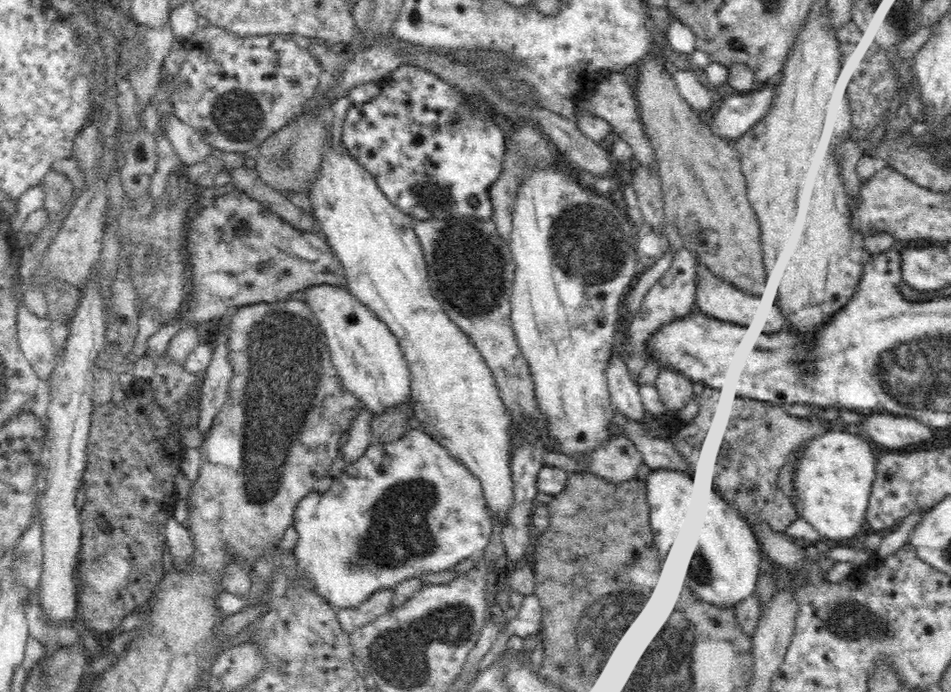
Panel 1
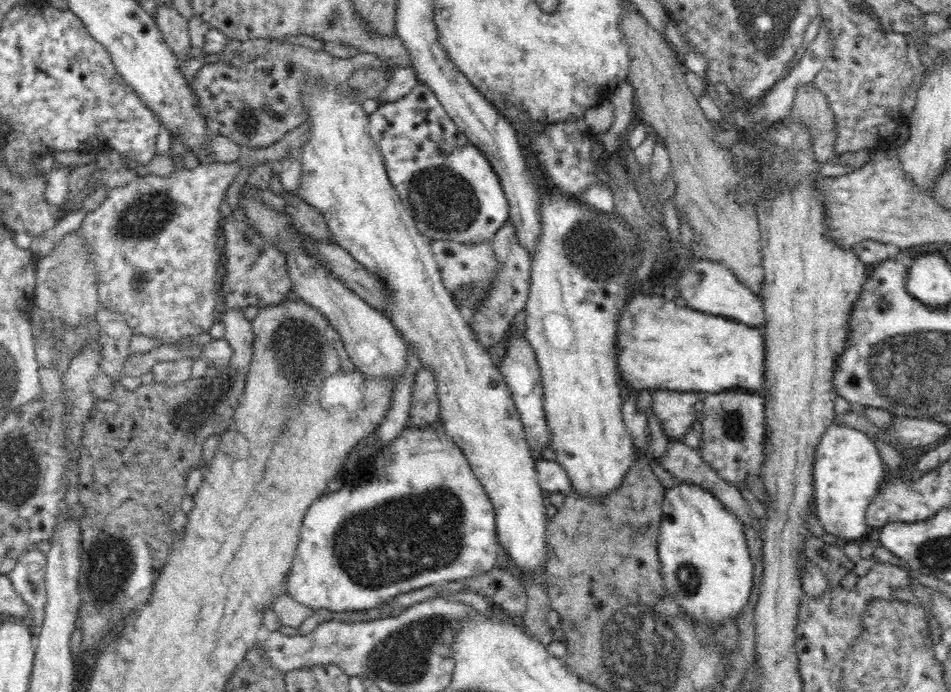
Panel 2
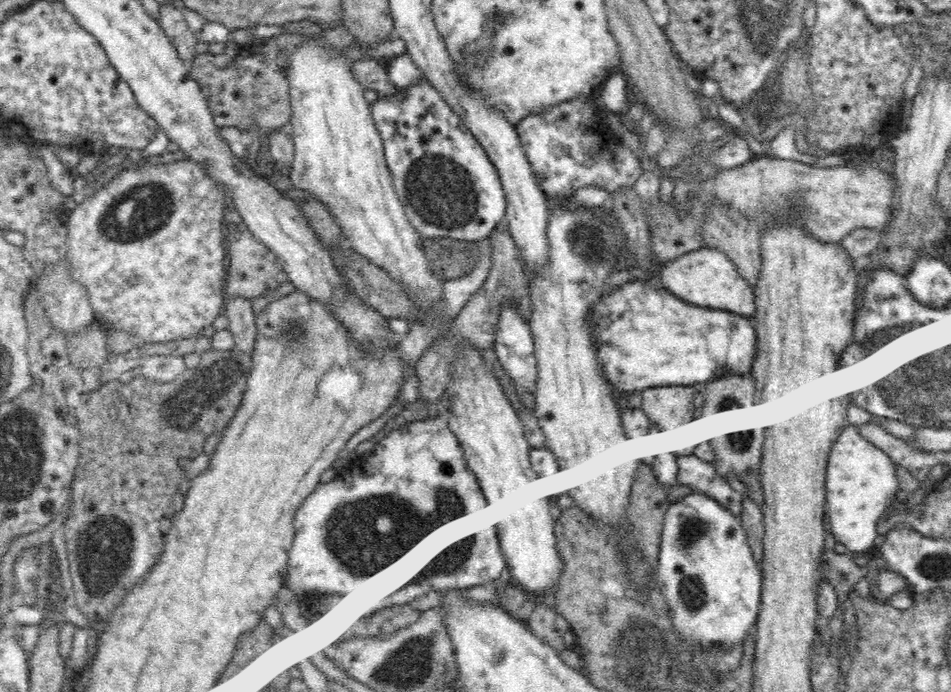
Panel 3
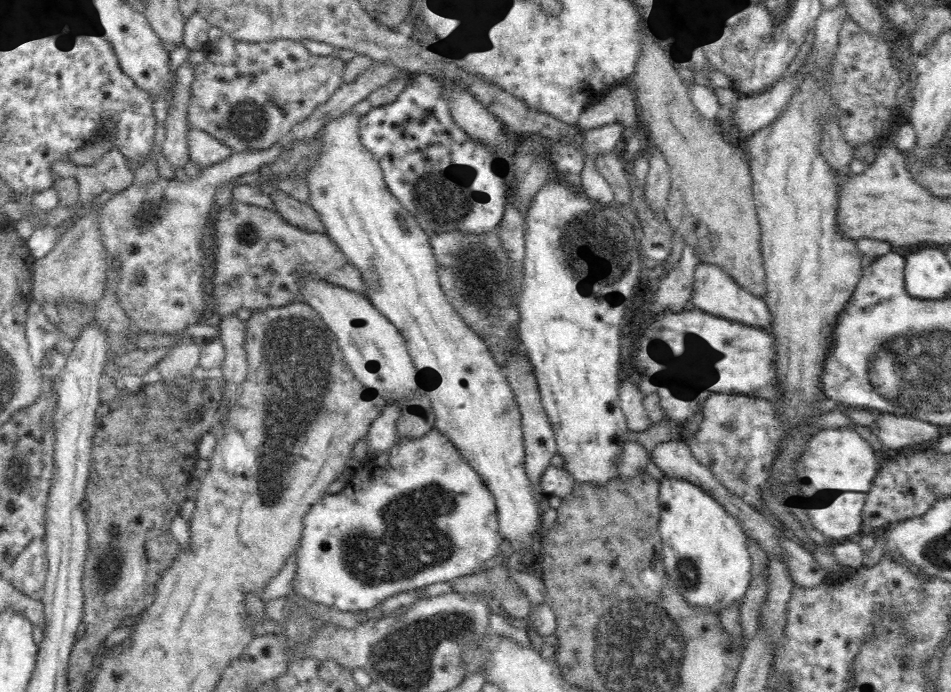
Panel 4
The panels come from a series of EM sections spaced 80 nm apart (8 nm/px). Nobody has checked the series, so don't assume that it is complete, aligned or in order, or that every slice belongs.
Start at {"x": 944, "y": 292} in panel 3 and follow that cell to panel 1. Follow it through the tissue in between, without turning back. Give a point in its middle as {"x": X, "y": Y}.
{"x": 929, "y": 269}

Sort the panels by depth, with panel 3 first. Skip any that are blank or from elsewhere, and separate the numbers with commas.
3, 2, 4, 1

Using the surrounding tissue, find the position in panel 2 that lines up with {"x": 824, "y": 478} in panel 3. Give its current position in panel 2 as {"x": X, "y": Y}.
{"x": 819, "y": 468}

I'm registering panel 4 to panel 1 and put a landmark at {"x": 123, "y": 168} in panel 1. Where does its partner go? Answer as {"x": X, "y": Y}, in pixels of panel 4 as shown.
{"x": 131, "y": 172}

